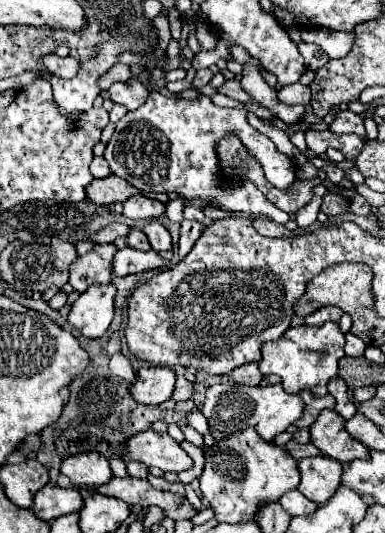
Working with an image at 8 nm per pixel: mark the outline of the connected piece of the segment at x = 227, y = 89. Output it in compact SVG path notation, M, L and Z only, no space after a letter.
M226 80L220 88L216 88L220 94L224 94L224 96L228 96L228 98L232 98L232 100L238 100L238 102L242 102L242 104L248 104L248 102L252 102L252 104L256 104L242 88L240 88L240 82L238 80Z

